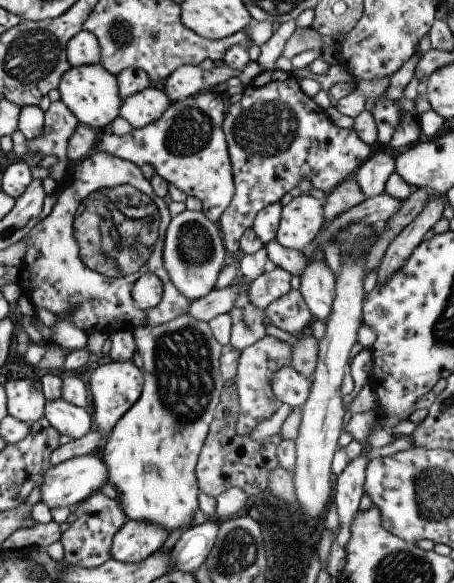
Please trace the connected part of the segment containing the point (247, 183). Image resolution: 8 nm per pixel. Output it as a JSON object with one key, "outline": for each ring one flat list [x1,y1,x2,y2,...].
{"outline":[[274,69,259,72,258,76,252,78,243,88,240,100,227,105,221,128,232,168,234,193,216,224,228,255,239,250,240,236,246,228,252,227,256,214,262,208,279,202,302,178,308,178,314,189,323,193,331,192,340,182,351,176,375,150,364,144,353,128,342,129,334,126,314,100,302,93,291,73]]}

